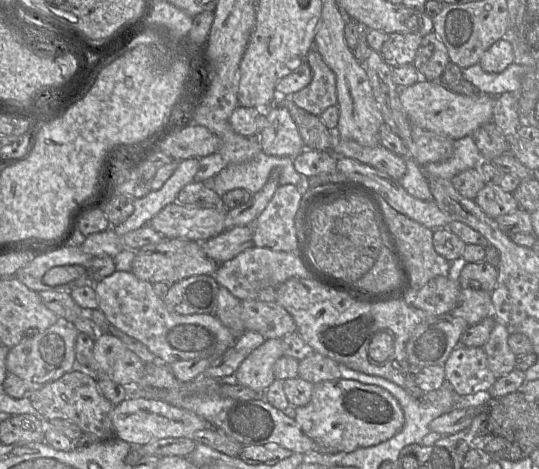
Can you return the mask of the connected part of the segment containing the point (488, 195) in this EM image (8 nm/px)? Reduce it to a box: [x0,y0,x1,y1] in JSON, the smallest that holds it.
[474,184,519,219]

